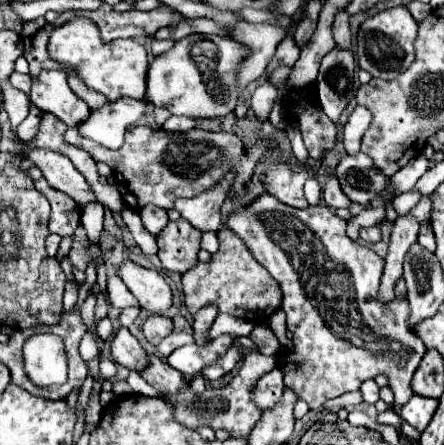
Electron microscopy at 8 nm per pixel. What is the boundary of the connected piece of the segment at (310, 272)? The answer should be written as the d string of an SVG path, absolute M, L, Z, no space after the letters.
M265 193L261 195L255 203L251 203L249 207L245 209L239 209L235 211L229 219L227 219L227 227L231 231L235 231L245 243L247 247L251 249L251 253L255 255L255 259L259 259L259 263L271 273L271 277L279 283L281 291L285 293L285 307L281 307L287 315L287 329L293 333L293 345L295 349L293 351L283 351L279 357L277 357L277 367L283 371L285 375L285 385L291 387L299 399L307 401L311 409L319 409L325 399L333 399L333 397L339 397L347 391L355 391L359 389L364 381L368 379L374 379L377 375L384 374L389 377L389 387L391 391L395 393L395 403L393 403L393 411L399 413L399 409L403 407L403 403L407 403L407 399L411 399L413 391L411 391L411 377L415 373L415 367L419 367L427 347L423 345L423 341L407 327L407 317L409 317L409 303L407 299L395 299L391 303L381 303L377 301L377 291L379 291L379 281L381 281L381 273L383 273L383 259L371 249L371 247L365 247L365 245L359 245L355 241L351 241L345 233L345 219L337 217L333 209L329 209L327 205L315 205L315 207L307 207L307 209L295 209L295 207L287 207L283 203L279 203L279 199L275 199L273 195Z

